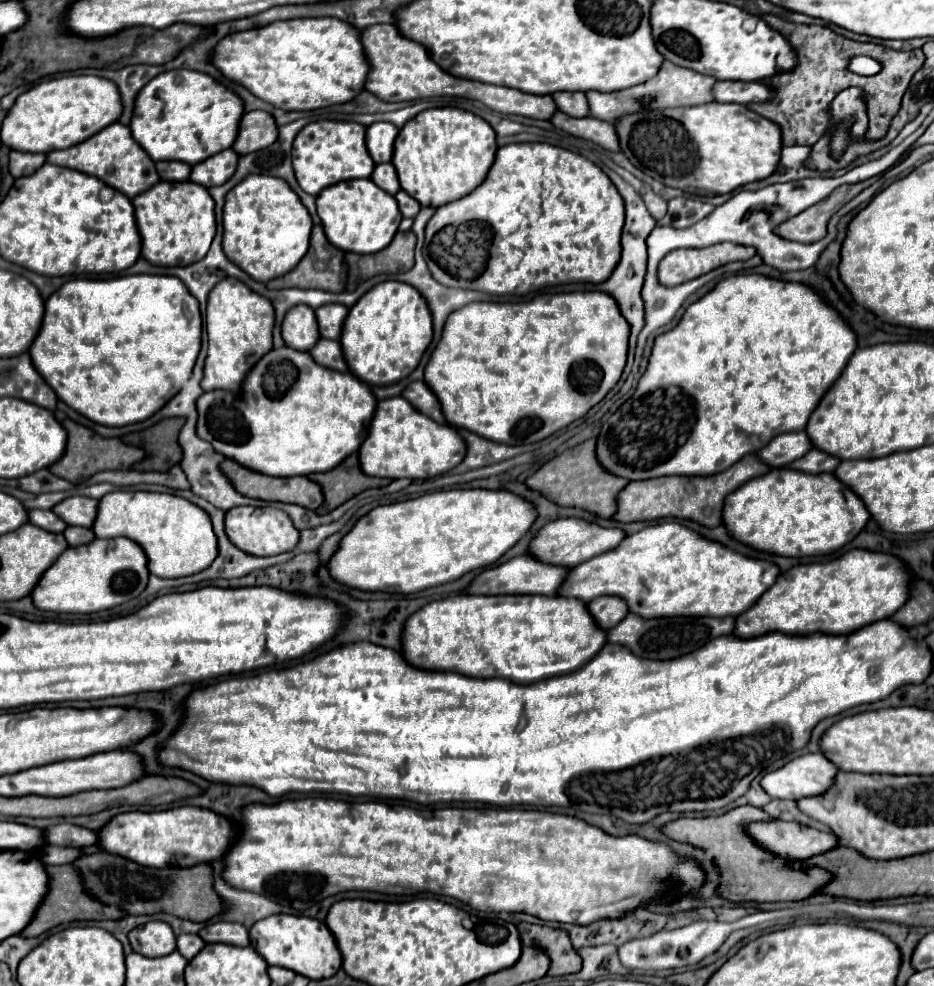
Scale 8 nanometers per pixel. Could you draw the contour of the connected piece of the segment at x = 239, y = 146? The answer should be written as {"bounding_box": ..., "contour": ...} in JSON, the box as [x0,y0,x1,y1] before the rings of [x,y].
{"bounding_box":[232,111,276,155],"contour":[[[248,111],[240,119],[238,137],[232,145],[232,149],[238,155],[246,155],[252,151],[260,151],[276,141],[276,123],[274,117],[266,111]]]}

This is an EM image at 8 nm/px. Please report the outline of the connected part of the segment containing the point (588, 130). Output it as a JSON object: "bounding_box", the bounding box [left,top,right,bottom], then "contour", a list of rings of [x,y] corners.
{"bounding_box":[550,111,618,151],"contour":[[[556,111],[550,119],[550,123],[574,137],[582,137],[588,141],[594,141],[596,145],[610,149],[610,151],[618,151],[618,139],[616,139],[616,131],[612,127],[612,123],[600,121],[596,117],[570,117],[562,111]]]}

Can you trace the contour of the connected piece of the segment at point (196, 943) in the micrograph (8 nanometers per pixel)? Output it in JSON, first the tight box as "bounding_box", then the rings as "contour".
{"bounding_box":[178,933,204,961],"contour":[[[182,933],[178,935],[178,951],[180,955],[184,955],[188,961],[204,947],[204,941],[198,937],[198,935],[188,935],[188,933]]]}

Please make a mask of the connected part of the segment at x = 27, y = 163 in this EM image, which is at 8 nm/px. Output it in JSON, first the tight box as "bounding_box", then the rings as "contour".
{"bounding_box":[10,151,46,177],"contour":[[[12,151],[10,153],[10,171],[12,177],[24,177],[24,175],[32,175],[36,169],[40,169],[46,161],[44,153],[20,153],[20,151]]]}

